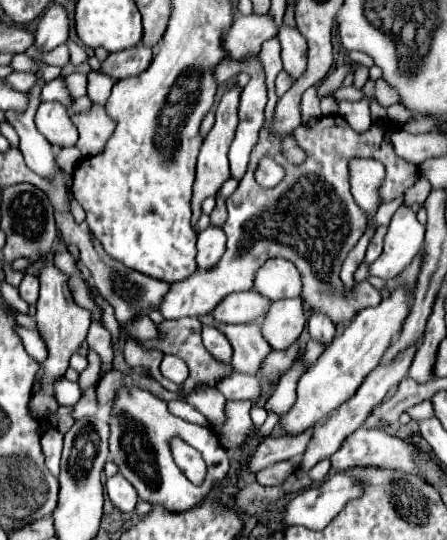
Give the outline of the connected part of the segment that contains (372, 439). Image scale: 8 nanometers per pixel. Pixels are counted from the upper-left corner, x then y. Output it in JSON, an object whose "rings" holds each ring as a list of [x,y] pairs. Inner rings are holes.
{"rings":[[[362,425],[358,427],[358,431],[354,431],[344,439],[340,451],[336,451],[336,455],[332,455],[330,461],[332,467],[338,471],[362,465],[362,467],[388,467],[416,473],[410,453],[412,447],[402,439],[394,439],[392,435],[380,429],[370,429]]]}

